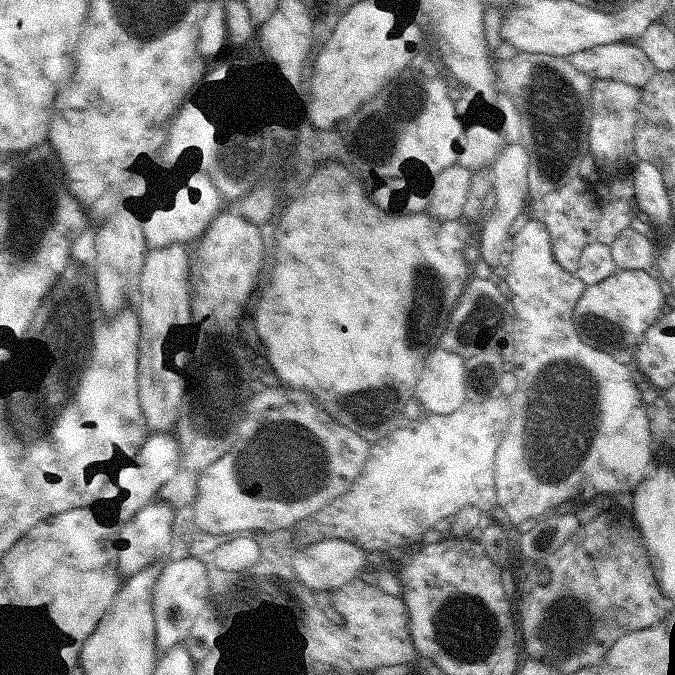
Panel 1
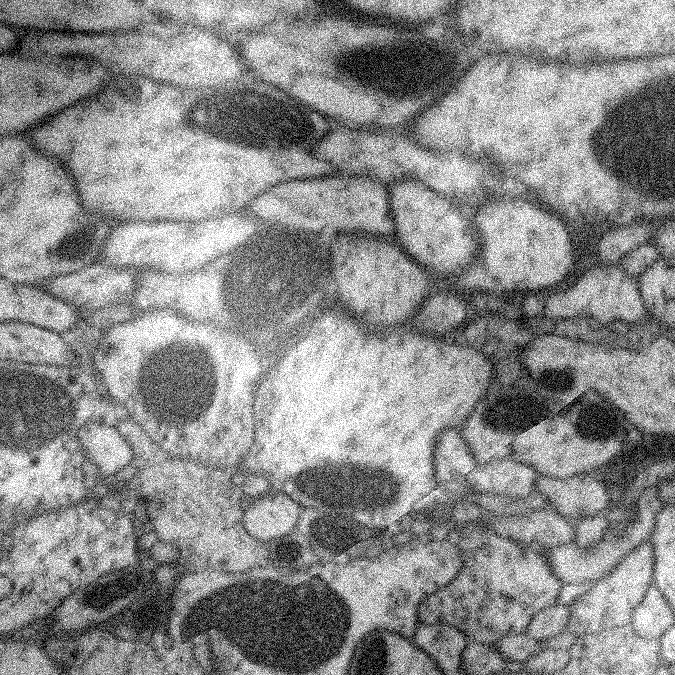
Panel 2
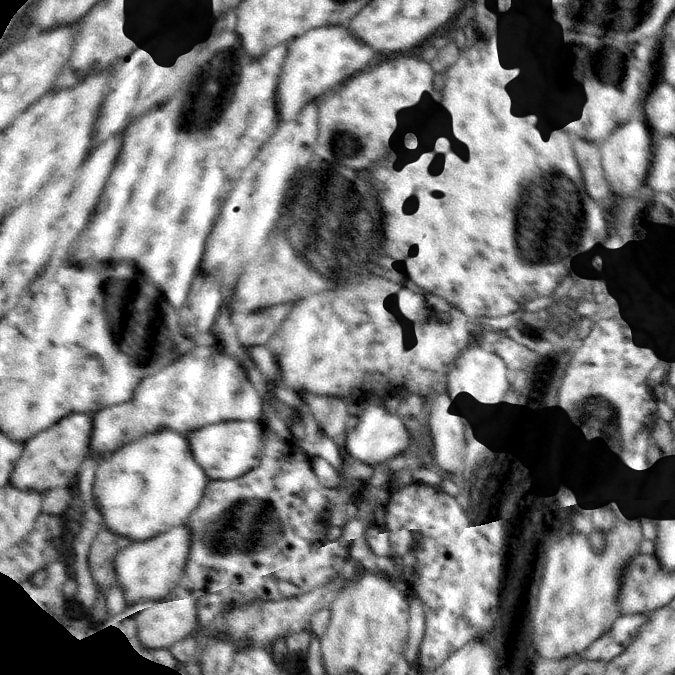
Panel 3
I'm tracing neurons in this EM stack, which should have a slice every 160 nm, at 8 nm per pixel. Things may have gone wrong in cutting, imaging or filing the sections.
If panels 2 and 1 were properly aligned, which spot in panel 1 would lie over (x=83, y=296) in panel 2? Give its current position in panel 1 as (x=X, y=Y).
(x=160, y=511)

